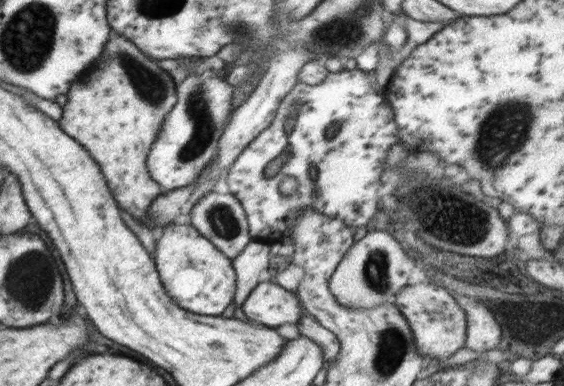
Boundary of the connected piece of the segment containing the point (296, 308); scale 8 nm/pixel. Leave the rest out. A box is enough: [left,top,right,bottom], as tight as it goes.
[242,282,303,328]

